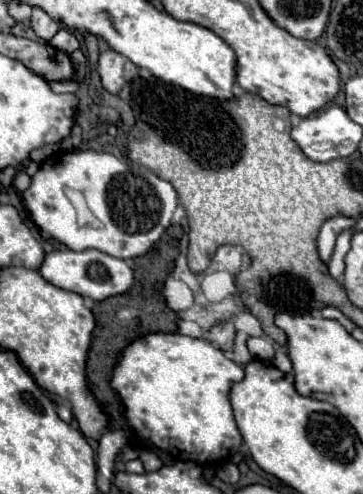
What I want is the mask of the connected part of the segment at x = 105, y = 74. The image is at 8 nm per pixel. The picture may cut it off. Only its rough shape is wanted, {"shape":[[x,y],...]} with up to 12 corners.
{"shape":[[113,49],[99,53],[103,89],[117,95],[139,67]]}

